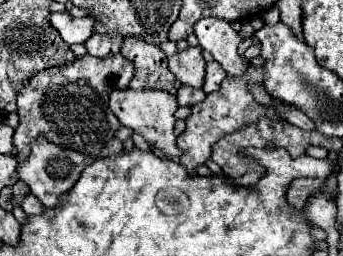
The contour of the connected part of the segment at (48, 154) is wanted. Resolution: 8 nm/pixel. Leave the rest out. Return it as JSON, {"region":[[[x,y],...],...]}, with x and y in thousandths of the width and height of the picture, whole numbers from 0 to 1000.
{"region":[[[114,531],[102,555],[90,555],[85,617],[50,648],[50,688],[85,727],[85,742],[120,781],[125,805],[149,813],[149,805],[166,805],[178,758],[213,734],[213,719],[236,688],[236,664],[248,664],[248,648],[265,641],[271,625],[277,625],[271,609],[219,594],[207,578],[172,578],[166,563],[149,563],[149,547],[137,547],[131,531]]]}

